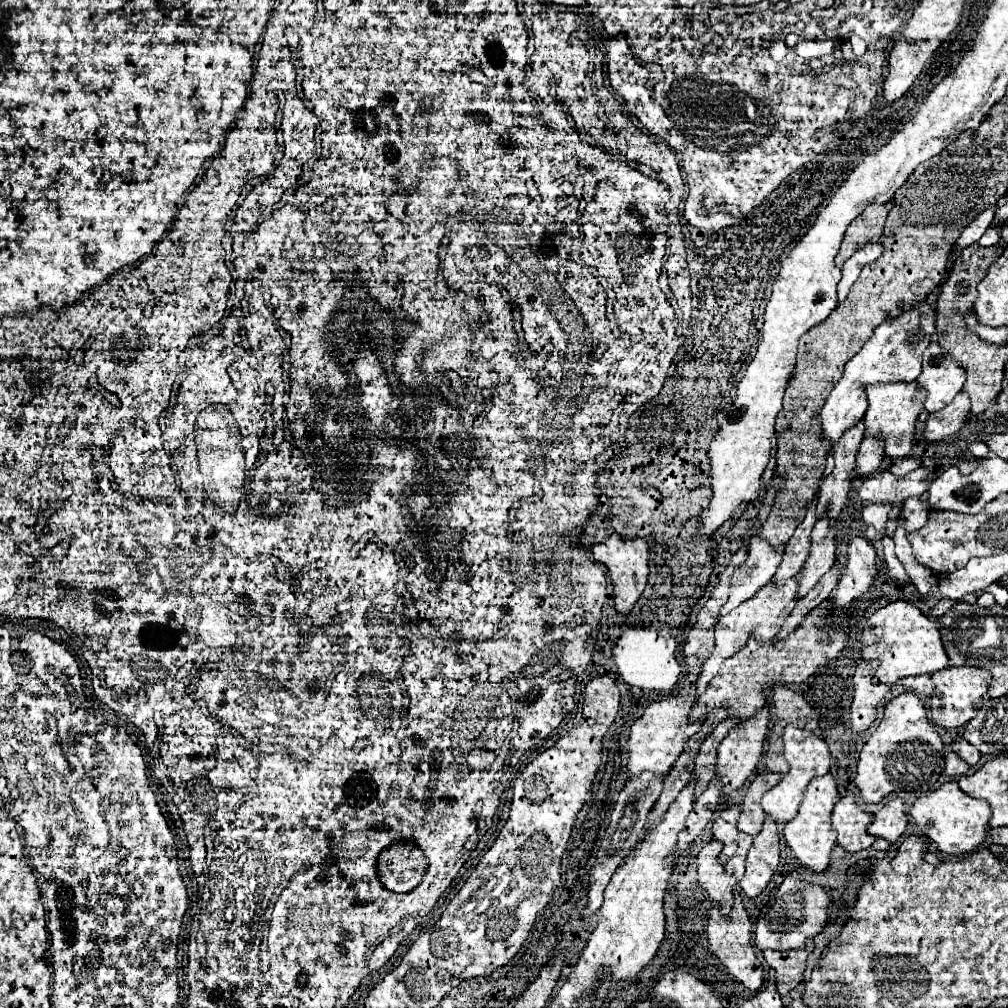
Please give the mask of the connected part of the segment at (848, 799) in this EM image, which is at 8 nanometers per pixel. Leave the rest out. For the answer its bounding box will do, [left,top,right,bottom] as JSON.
[832,796,874,852]

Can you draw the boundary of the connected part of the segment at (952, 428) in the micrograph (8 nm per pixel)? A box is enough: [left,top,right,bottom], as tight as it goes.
[924,392,970,442]

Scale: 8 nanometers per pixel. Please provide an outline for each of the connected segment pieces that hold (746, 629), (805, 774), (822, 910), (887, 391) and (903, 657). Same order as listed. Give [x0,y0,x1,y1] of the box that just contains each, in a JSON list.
[[698,572,800,694],[762,726,832,822],[754,876,830,950],[866,382,928,458],[860,602,950,684]]

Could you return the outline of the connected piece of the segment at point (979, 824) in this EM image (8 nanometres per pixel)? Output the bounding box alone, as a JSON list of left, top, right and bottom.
[910,782,992,856]

